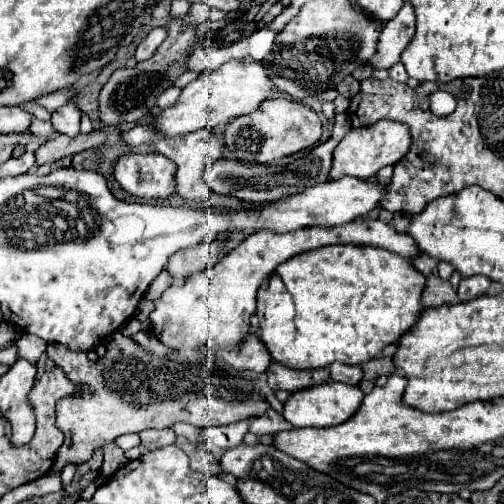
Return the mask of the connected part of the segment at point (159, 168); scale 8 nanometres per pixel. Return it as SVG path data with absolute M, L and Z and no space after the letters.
M127 153L113 171L117 183L141 199L165 199L175 193L175 163L161 153Z

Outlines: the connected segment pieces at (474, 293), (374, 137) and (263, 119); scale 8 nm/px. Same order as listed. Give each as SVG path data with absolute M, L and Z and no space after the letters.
M475 275L475 277L463 277L461 283L459 283L459 299L461 301L473 301L477 299L479 295L483 295L487 289L489 289L491 281L485 279L483 275Z
M379 121L369 127L351 129L335 147L333 153L333 167L331 167L331 179L341 179L345 175L369 179L373 177L381 167L395 165L411 147L411 135L409 127L397 121Z
M271 97L261 103L261 107L249 115L241 115L231 121L225 129L225 143L237 159L245 163L271 163L279 161L285 155L293 155L301 149L315 145L321 139L321 119L307 105L285 99Z

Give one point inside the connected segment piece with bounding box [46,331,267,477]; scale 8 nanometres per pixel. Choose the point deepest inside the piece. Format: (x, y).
(129, 390)

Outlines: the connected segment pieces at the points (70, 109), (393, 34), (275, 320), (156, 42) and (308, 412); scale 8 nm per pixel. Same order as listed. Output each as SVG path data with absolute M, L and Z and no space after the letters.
M71 101L51 113L51 123L53 123L55 131L75 137L79 133L79 117L81 117L81 111L79 111L77 103Z
M405 1L399 13L383 27L377 53L367 63L373 65L375 69L393 67L395 63L399 63L401 53L411 43L413 35L415 35L415 11L413 11L413 5Z
M331 245L331 247L319 247L313 251L305 251L303 255L295 255L293 259L285 261L281 267L277 267L277 271L273 271L273 275L269 275L269 279L263 283L263 287L257 291L257 317L259 317L259 337L265 343L267 351L271 353L271 357L291 369L319 369L319 367L329 367L331 363L339 361L345 365L361 365L367 363L369 359L373 359L375 355L379 355L379 351L383 351L387 345L393 345L397 339L401 339L401 335L409 333L423 311L423 303L421 303L421 295L425 289L427 277L423 273L419 273L407 259L403 259L397 253L391 251L381 251L377 247L357 247L357 245Z
M163 27L153 29L153 31L139 43L139 47L137 47L137 51L135 51L135 61L145 61L145 59L149 59L149 57L157 51L157 47L165 41L165 37L167 37L167 29L163 29Z
M323 383L319 387L309 387L297 393L291 393L283 405L283 417L293 427L329 427L347 421L361 405L363 393L359 387L343 383Z

